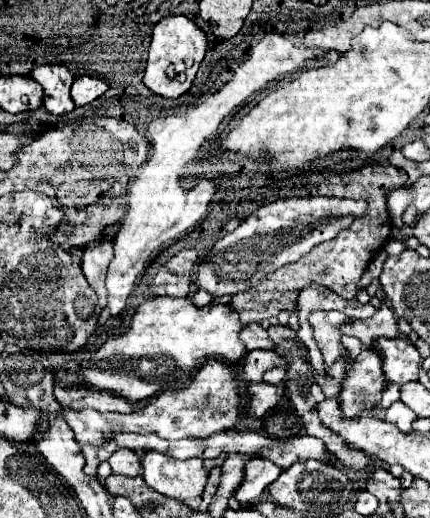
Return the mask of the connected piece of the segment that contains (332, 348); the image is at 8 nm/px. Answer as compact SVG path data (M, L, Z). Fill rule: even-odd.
M314 311L310 315L310 323L314 327L316 343L324 355L324 363L332 367L338 357L346 353L346 349L340 343L340 323L348 321L348 317L340 311Z

